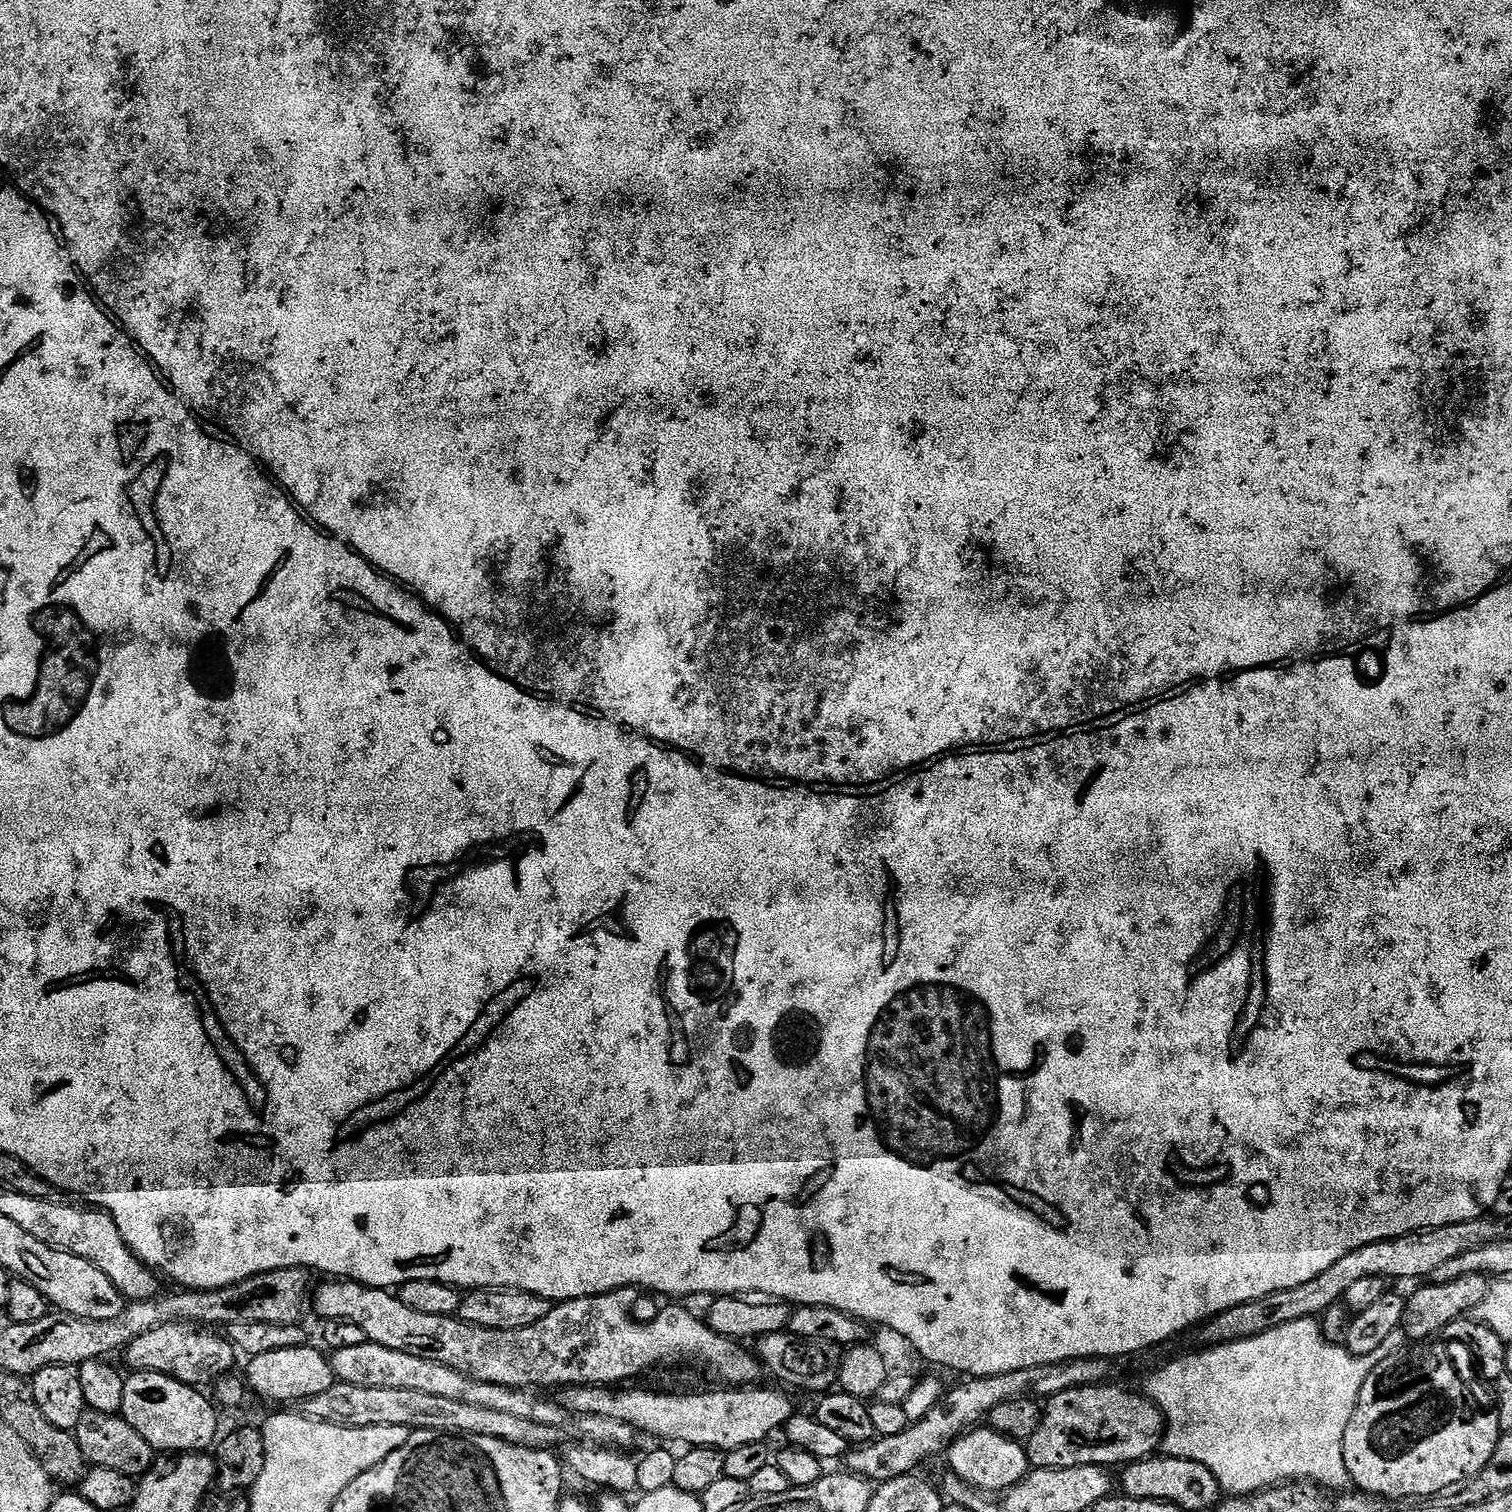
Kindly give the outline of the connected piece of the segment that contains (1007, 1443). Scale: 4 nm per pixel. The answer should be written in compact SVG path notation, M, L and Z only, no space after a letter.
M977 1426L955 1440L947 1450L951 1475L962 1478L972 1488L989 1494L1003 1494L1020 1483L1030 1471L1025 1445L987 1426Z

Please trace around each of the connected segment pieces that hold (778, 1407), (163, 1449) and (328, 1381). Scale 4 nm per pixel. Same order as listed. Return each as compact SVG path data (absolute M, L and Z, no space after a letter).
M573 1384L559 1389L558 1403L574 1416L597 1416L598 1418L617 1419L626 1422L626 1426L634 1426L638 1434L644 1432L648 1436L657 1436L657 1441L673 1440L679 1446L693 1448L719 1448L727 1453L738 1446L765 1443L772 1431L783 1429L790 1417L794 1415L792 1400L784 1392L775 1392L772 1388L761 1386L728 1386L724 1392L688 1392L685 1396L675 1396L672 1392L647 1392L644 1388L624 1386L617 1390L612 1386L585 1386Z
M132 1372L124 1381L126 1394L122 1394L122 1410L119 1415L123 1416L146 1442L160 1454L183 1454L186 1452L207 1453L217 1443L216 1431L220 1428L220 1420L216 1417L218 1408L211 1399L203 1396L199 1387L184 1384L173 1376L167 1376L161 1372Z
M305 1346L303 1348L291 1348L290 1350L273 1350L271 1354L258 1354L251 1357L248 1363L248 1376L246 1375L246 1384L253 1393L256 1392L264 1400L273 1400L276 1406L288 1406L291 1400L303 1402L314 1398L314 1394L323 1394L330 1390L332 1384L337 1383L336 1375L332 1369L331 1359L319 1347Z

